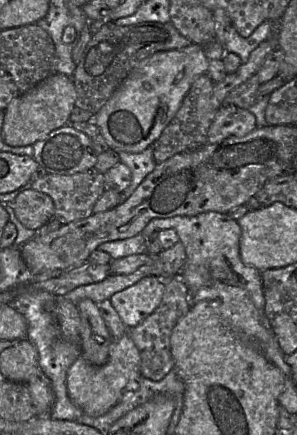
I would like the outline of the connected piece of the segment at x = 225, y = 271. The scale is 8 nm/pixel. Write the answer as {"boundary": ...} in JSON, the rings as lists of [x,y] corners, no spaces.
{"boundary":[[[209,211],[195,216],[176,216],[166,219],[153,219],[142,230],[144,239],[161,230],[175,230],[179,241],[183,244],[186,260],[178,275],[186,285],[189,298],[201,288],[220,281],[232,286],[244,289],[254,306],[263,313],[265,298],[260,273],[255,268],[242,263],[239,254],[239,241],[241,229],[236,220],[228,218],[228,215]]]}

